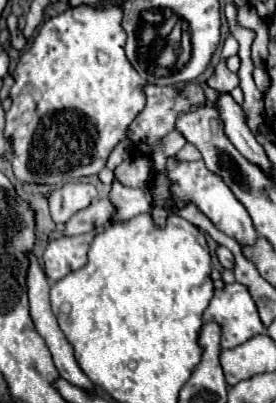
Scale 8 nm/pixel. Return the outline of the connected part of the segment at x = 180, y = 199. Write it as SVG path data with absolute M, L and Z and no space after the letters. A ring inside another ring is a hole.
M177 156L167 158L167 186L169 186L169 206L153 206L151 218L157 226L165 226L167 218L175 214L171 208L183 208L187 204L195 204L217 230L225 232L227 236L235 238L241 246L253 246L257 240L257 230L251 222L251 216L247 214L245 206L235 198L231 188L223 182L223 178L215 172L211 172L203 160L197 162L185 162L177 160Z

